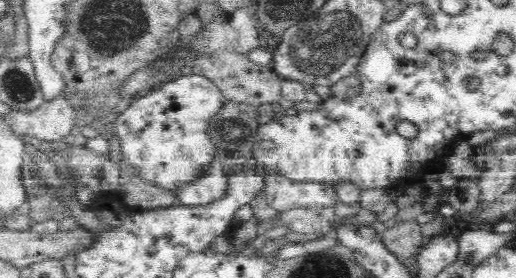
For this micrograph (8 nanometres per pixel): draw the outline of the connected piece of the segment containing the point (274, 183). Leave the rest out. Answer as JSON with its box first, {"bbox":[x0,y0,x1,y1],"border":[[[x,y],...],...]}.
{"bbox":[264,174,340,214],"border":[[[269,174],[264,179],[264,188],[268,204],[279,214],[296,207],[332,210],[340,203],[336,188],[324,183],[295,183]]]}

